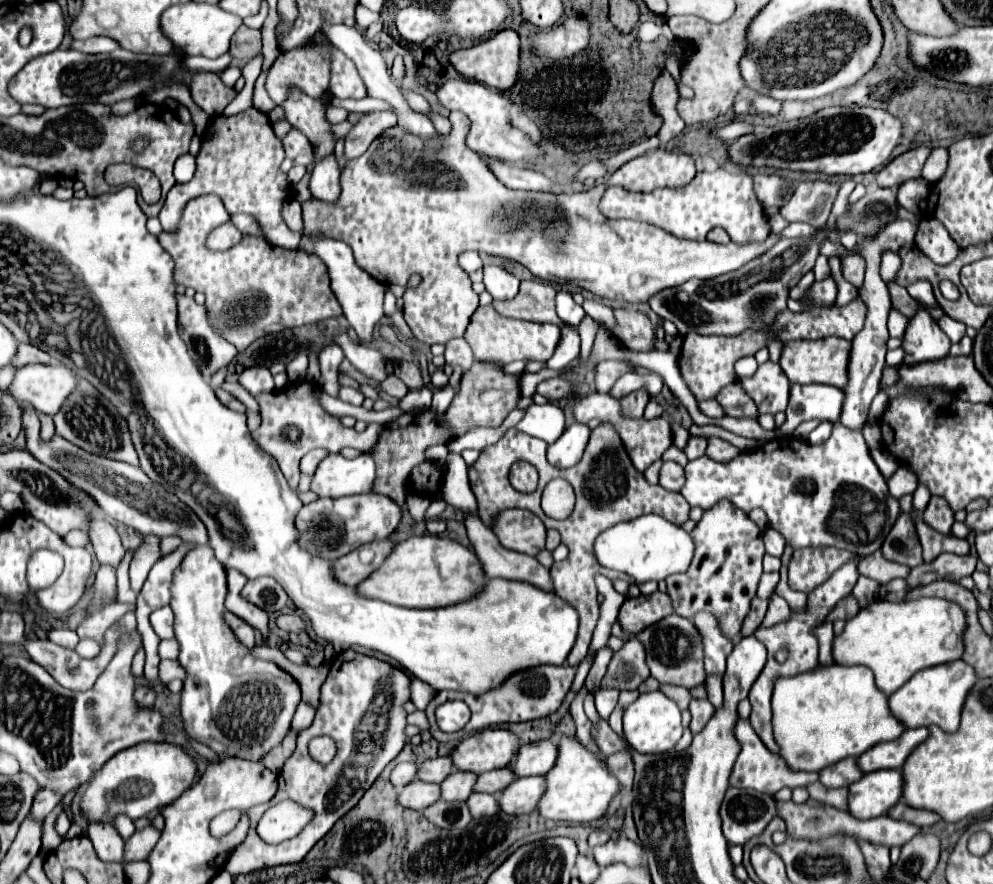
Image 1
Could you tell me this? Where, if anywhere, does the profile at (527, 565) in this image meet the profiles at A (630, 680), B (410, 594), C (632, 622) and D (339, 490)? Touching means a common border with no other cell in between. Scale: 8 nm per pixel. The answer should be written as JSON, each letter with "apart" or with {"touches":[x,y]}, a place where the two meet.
{"A":"apart","B":{"touches":[480,563]},"C":"apart","D":"apart"}

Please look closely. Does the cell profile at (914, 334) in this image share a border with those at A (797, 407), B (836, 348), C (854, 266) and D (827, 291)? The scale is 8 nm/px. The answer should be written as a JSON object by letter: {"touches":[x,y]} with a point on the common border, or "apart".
{"A":"apart","B":"apart","C":"apart","D":"apart"}

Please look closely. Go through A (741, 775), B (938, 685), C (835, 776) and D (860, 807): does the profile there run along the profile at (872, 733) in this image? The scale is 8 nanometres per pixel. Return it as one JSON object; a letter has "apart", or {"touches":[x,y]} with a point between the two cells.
{"A":{"touches":[791,768]},"B":{"touches":[893,715]},"C":{"touches":[836,761]},"D":"apart"}

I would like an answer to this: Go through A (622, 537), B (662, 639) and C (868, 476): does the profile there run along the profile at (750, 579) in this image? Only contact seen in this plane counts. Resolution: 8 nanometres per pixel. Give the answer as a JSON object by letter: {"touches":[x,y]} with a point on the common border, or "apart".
{"A":{"touches":[690,561]},"B":{"touches":[682,616]},"C":{"touches":[731,503]}}

